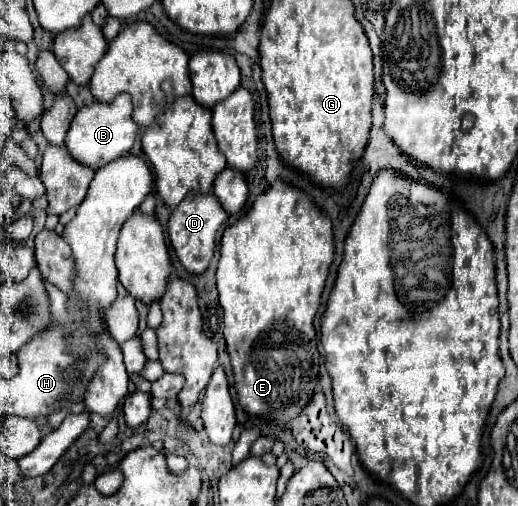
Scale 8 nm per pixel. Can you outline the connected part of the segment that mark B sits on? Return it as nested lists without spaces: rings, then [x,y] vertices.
[[[121,93],[111,103],[99,103],[97,101],[93,105],[81,107],[75,113],[71,127],[65,135],[65,147],[69,149],[69,153],[73,155],[75,161],[79,161],[81,165],[91,167],[91,169],[99,169],[105,163],[111,163],[113,159],[123,157],[131,149],[135,135],[137,135],[137,125],[131,119],[131,113],[133,113],[131,99],[125,93]]]

